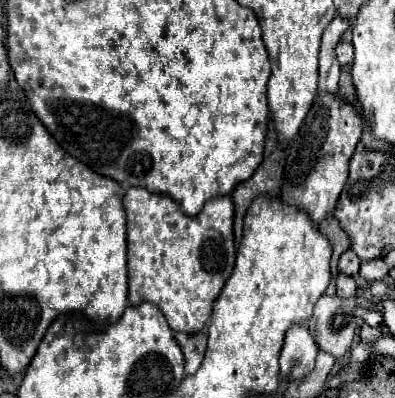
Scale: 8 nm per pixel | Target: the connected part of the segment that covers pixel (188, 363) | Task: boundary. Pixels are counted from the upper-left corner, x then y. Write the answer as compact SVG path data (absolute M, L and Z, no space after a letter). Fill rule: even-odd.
M192 334L190 338L176 338L176 342L178 342L178 346L182 348L182 354L184 354L184 372L186 372L186 376L190 376L190 374L194 374L198 368L200 368L200 364L202 364L202 358L204 358L204 350L206 350L206 334L202 336L196 336L196 334ZM196 340L200 340L202 344L200 346L196 346Z

